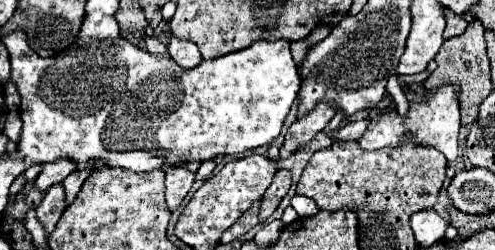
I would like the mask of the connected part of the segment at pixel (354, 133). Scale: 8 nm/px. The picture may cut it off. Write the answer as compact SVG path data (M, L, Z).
M360 119L360 121L350 121L344 127L340 127L340 131L336 131L332 137L334 139L358 139L358 135L362 135L366 131L368 121Z

